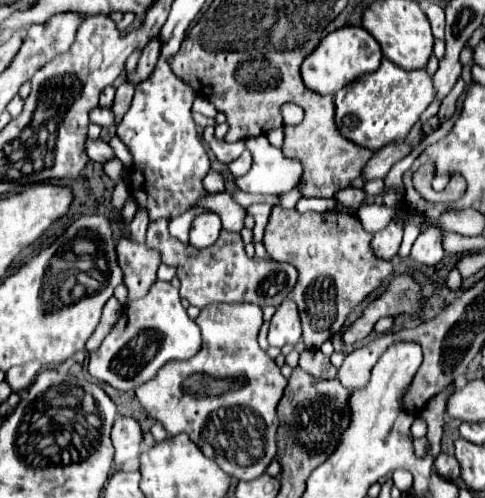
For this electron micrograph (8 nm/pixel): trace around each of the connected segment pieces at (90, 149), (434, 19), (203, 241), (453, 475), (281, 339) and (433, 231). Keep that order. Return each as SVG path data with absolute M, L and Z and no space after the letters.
M87 140L85 142L85 150L87 150L87 156L99 164L105 164L109 162L111 158L115 158L115 152L109 144L105 144L103 140Z
M431 4L427 10L425 10L425 16L429 18L429 24L431 24L431 30L433 30L433 36L437 40L443 40L443 28L445 28L445 12L439 4Z
M203 212L193 220L191 232L189 232L189 242L195 248L207 248L211 246L221 234L221 220L213 212Z
M439 454L435 458L435 470L439 476L451 480L451 482L457 482L461 478L461 466L457 462L455 456L449 456L449 454Z
M285 300L281 302L281 306L271 318L271 326L267 334L269 346L277 346L277 348L283 348L285 344L295 346L299 338L301 338L301 322L299 322L297 306L293 300Z
M427 228L425 232L421 232L411 248L411 256L427 266L437 264L443 254L443 232L439 228Z

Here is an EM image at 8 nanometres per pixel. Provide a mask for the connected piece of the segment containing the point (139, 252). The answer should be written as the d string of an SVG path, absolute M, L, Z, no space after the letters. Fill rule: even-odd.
M123 238L117 242L117 256L129 298L143 298L157 280L157 268L161 264L159 254L147 250L145 244Z

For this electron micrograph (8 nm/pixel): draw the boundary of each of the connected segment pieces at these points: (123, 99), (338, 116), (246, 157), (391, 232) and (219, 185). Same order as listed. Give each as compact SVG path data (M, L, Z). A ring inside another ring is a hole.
M123 82L119 88L117 88L117 94L115 94L115 102L113 102L113 114L115 114L115 126L121 122L123 114L129 110L131 106L131 98L133 98L133 92L135 92L135 86Z
M383 58L375 72L361 74L335 94L335 124L351 142L369 150L379 150L389 142L405 140L433 100L433 78L425 70L407 72Z
M243 152L237 160L230 164L231 173L237 177L246 174L249 168L251 168L251 154L249 152Z
M393 218L383 230L379 230L373 240L371 240L371 248L375 250L375 254L379 258L391 260L393 256L397 256L399 252L399 244L403 238L403 222L399 218Z
M209 172L205 178L203 178L203 186L207 192L215 194L215 192L225 192L225 184L223 184L223 178L219 172Z

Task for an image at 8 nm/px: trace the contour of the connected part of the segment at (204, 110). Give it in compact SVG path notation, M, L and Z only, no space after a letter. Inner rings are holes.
M197 96L197 98L195 98L195 102L193 102L193 112L199 112L199 114L211 116L211 118L215 118L215 114L217 114L215 106L213 106L207 98L203 98L203 96Z

